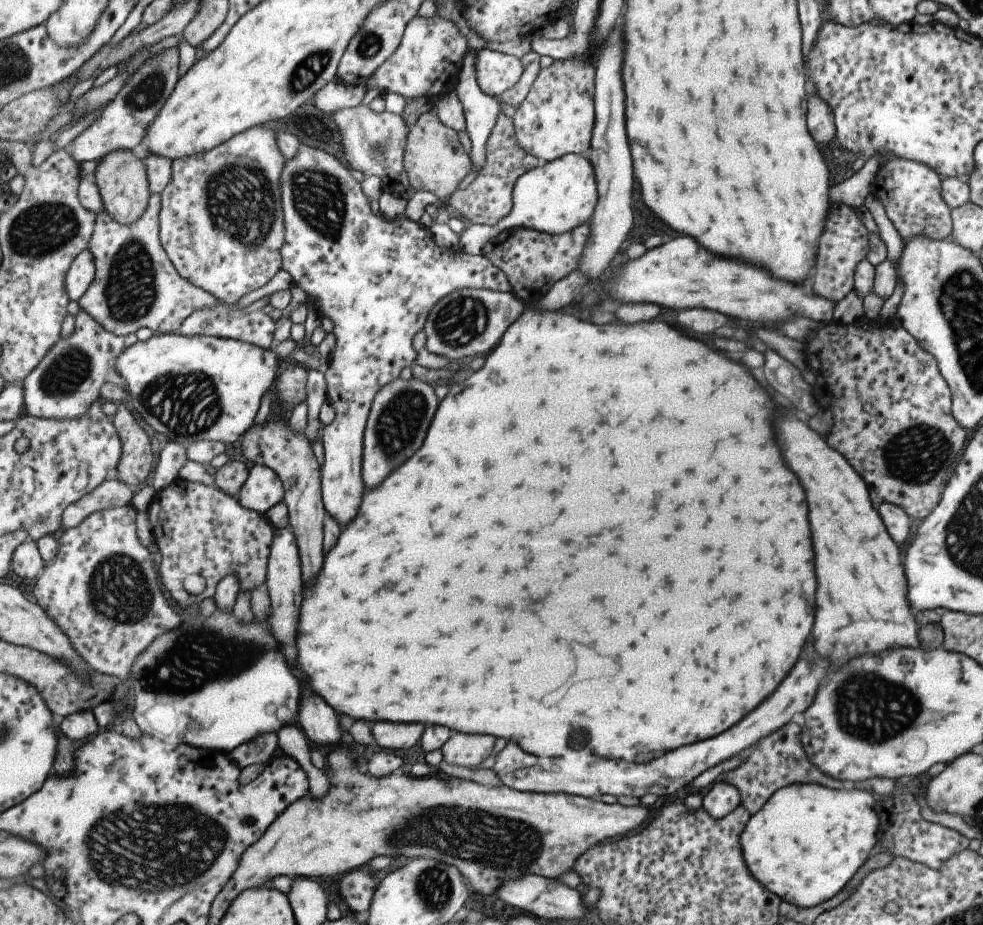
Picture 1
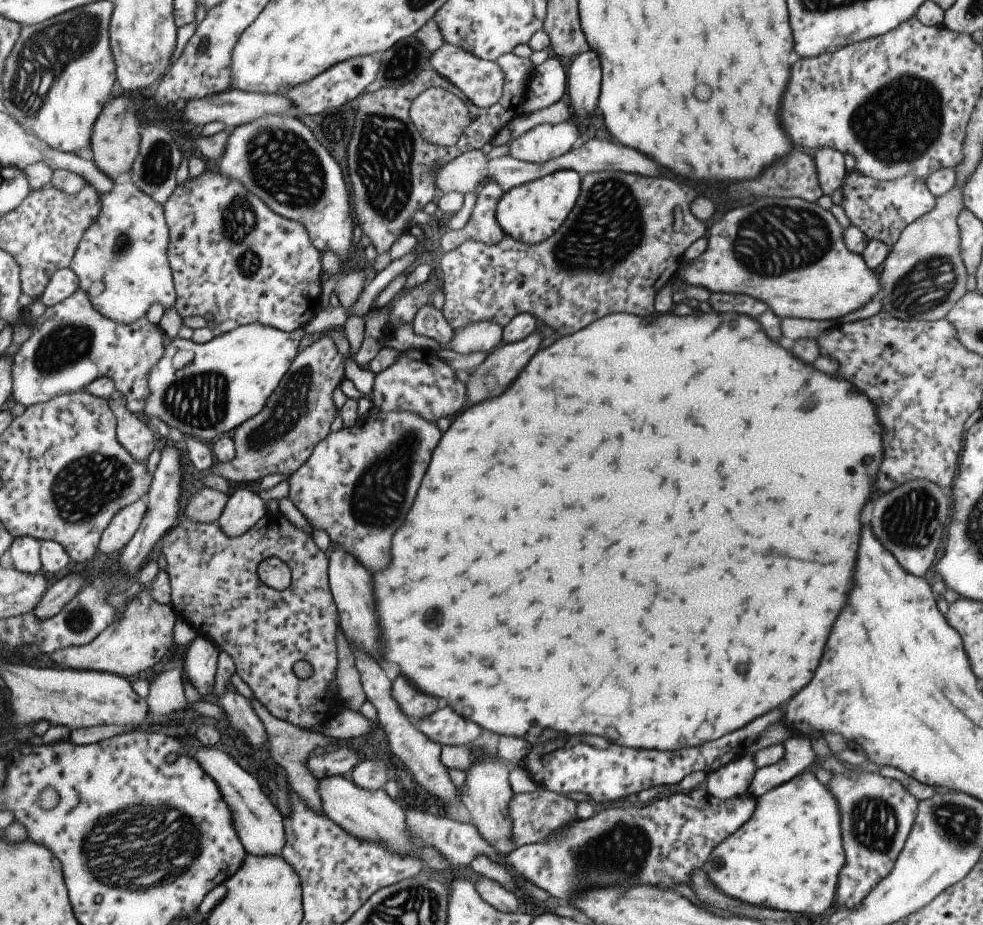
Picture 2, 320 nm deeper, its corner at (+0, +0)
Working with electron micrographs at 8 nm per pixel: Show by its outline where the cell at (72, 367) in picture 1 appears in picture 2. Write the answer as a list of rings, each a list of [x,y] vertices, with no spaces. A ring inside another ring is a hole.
[[[79,287],[69,298],[52,307],[46,307],[44,313],[36,318],[32,335],[21,344],[14,356],[14,389],[15,402],[25,407],[52,401],[55,397],[85,391],[98,378],[109,377],[115,382],[115,390],[123,391],[127,406],[132,411],[143,412],[147,400],[152,397],[150,373],[162,360],[171,340],[159,324],[151,324],[146,317],[132,323],[118,323],[106,317],[95,308],[90,294]]]

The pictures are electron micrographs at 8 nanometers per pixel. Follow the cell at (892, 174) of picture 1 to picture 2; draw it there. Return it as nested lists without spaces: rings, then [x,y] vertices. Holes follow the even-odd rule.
[[[857,170],[842,182],[840,206],[850,224],[858,228],[869,240],[879,240],[891,248],[897,242],[903,227],[927,214],[936,198],[927,190],[922,179],[905,175],[890,181],[876,181]]]

